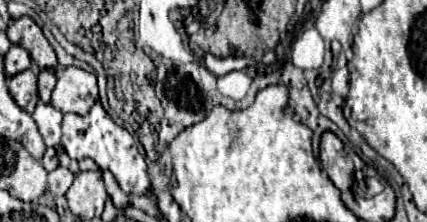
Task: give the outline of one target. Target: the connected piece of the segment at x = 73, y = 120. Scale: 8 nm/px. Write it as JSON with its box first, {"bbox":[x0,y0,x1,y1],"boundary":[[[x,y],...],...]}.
{"bbox":[62,101,150,193],"boundary":[[[96,101],[90,109],[88,115],[76,115],[76,113],[68,113],[64,115],[64,123],[62,123],[62,145],[66,149],[66,153],[70,155],[70,159],[84,159],[90,157],[96,161],[96,165],[102,171],[110,171],[114,175],[114,179],[118,181],[120,189],[124,193],[146,193],[150,187],[150,179],[146,175],[146,161],[144,157],[138,153],[136,141],[134,137],[118,127],[110,115],[104,111],[104,107],[100,105],[100,101]]]}

